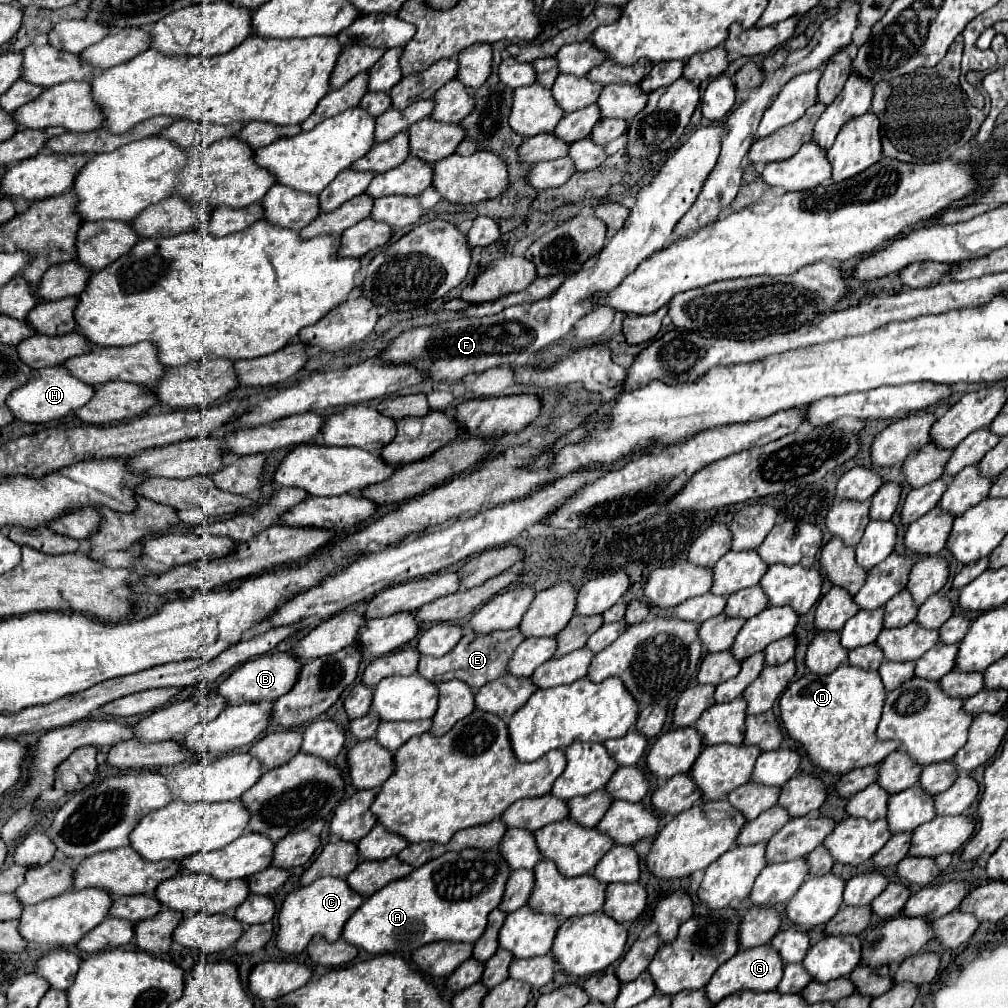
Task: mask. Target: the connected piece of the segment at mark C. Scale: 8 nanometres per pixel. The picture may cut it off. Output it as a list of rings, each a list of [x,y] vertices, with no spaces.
[[[319,878],[309,886],[301,886],[293,890],[279,912],[279,932],[277,932],[277,946],[283,952],[299,954],[307,948],[315,934],[323,934],[329,942],[339,940],[345,922],[351,914],[363,904],[365,896],[351,890],[343,878]]]

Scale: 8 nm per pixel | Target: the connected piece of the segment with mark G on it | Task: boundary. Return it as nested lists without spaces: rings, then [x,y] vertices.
[[[771,944],[757,946],[757,948],[747,948],[747,950],[739,950],[729,962],[725,962],[725,966],[717,968],[717,974],[713,974],[709,986],[705,986],[705,992],[707,992],[707,998],[711,1002],[723,1000],[725,996],[735,994],[739,990],[767,992],[767,990],[777,988],[777,984],[781,982],[781,976],[783,976],[783,960]]]

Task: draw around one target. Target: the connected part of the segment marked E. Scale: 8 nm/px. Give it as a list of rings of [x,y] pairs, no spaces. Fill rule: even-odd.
[[[511,628],[511,630],[495,630],[491,634],[475,634],[473,630],[467,630],[465,636],[461,638],[461,642],[445,656],[441,658],[433,658],[433,656],[423,656],[419,660],[419,668],[417,672],[427,678],[429,682],[447,682],[447,680],[463,680],[467,682],[471,688],[479,690],[483,684],[493,682],[501,676],[507,674],[507,666],[509,666],[509,658],[513,656],[513,652],[517,650],[517,646],[525,640],[525,634],[519,628]]]

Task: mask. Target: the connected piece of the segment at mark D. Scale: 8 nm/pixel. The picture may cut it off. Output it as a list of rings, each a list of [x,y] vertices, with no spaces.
[[[845,664],[825,676],[805,674],[791,682],[779,700],[781,722],[815,766],[841,776],[855,768],[881,764],[901,746],[897,740],[879,740],[875,734],[885,696],[879,672]]]

